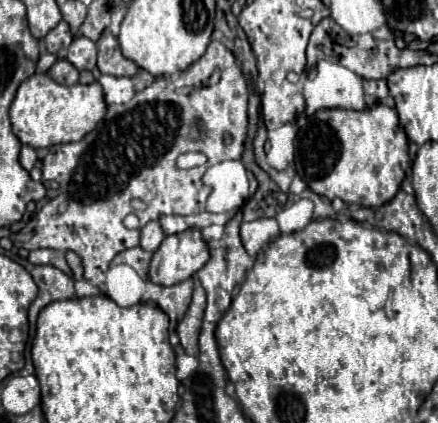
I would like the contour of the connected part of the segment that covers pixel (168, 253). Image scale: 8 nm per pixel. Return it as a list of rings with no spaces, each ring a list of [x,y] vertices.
[[[198,229],[168,235],[150,263],[150,281],[158,285],[174,285],[190,279],[210,259],[208,243]]]

